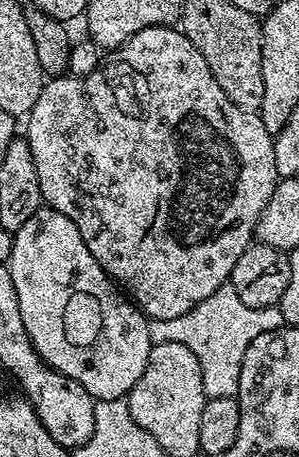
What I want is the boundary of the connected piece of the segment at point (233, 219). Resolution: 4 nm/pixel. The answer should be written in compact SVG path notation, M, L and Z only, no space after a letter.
M173 25L153 26L136 32L136 36L129 38L123 46L109 51L104 61L87 78L51 77L43 85L40 97L30 109L25 122L24 137L32 148L32 160L36 164L36 180L40 180L43 203L49 209L68 216L68 220L76 224L84 244L88 244L88 252L96 256L100 268L104 268L104 272L150 320L172 320L172 316L184 316L184 312L196 308L200 300L206 300L212 292L224 285L224 268L234 266L238 257L252 245L260 212L264 212L280 181L276 172L274 139L268 128L264 128L261 113L232 104L232 100L224 96L224 88L216 84L216 76L212 76L208 60L204 60L196 44L192 44L192 40L188 40L188 36Z

